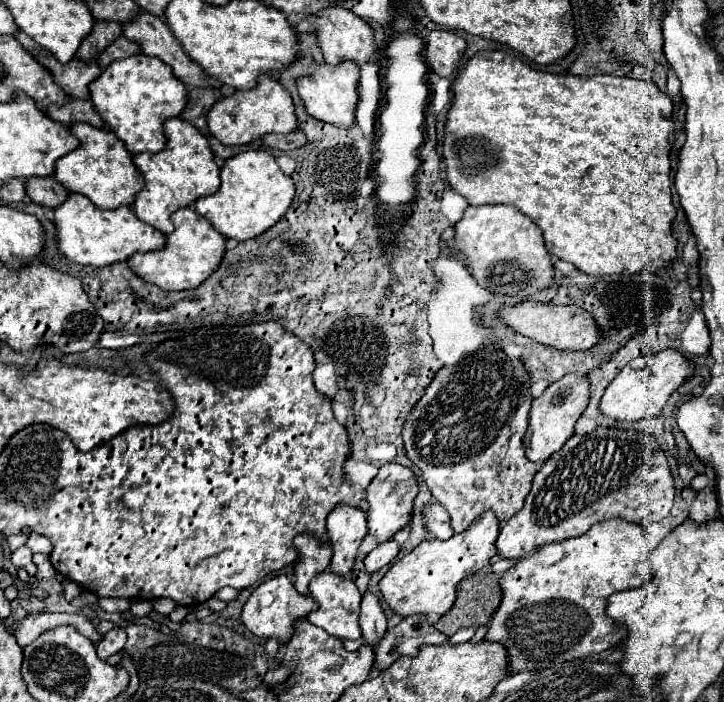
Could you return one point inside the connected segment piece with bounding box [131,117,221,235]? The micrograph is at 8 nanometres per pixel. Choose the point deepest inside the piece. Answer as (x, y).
(184, 171)

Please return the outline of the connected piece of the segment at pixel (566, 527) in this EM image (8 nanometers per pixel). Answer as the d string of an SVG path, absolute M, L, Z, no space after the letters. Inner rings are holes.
M597 427L591 435L571 437L535 473L523 509L511 517L497 537L503 559L523 559L545 543L587 533L595 523L625 519L653 523L669 515L675 487L661 447L645 431Z

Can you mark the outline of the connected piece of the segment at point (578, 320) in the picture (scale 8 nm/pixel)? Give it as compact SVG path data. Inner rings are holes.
M521 301L511 307L501 307L499 309L499 319L509 325L513 331L527 335L535 339L537 343L551 345L557 349L571 349L571 351L583 351L593 347L599 341L599 329L593 321L593 317L571 305L553 305L553 303L537 303L537 301Z

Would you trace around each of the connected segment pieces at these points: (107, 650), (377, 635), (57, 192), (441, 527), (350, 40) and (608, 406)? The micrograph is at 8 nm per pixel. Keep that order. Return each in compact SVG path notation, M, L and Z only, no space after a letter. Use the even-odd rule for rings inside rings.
M113 627L111 631L107 631L107 633L103 635L101 643L97 645L97 655L99 655L101 659L107 659L109 655L119 653L119 651L123 649L125 641L127 641L125 629L123 629L123 627Z
M369 591L363 595L363 601L361 601L359 625L361 625L363 645L369 645L369 647L377 647L377 643L387 633L387 619L379 605L379 599Z
M49 175L49 177L29 177L27 185L25 185L25 193L29 195L31 201L35 201L43 207L61 205L69 195L69 191L63 189L63 185L57 183L53 175Z
M431 501L423 507L423 523L427 533L435 539L449 539L453 535L449 525L449 513L437 501Z
M329 7L329 9L321 9L315 15L311 15L311 21L315 27L317 43L319 43L327 63L335 65L341 59L353 59L357 63L363 63L363 61L373 59L373 55L375 55L373 29L367 25L367 21L357 17L353 11L343 9L343 7Z
M665 349L649 357L637 357L627 367L623 367L617 377L607 385L599 403L599 411L619 423L637 423L645 417L657 417L671 393L691 375L693 365L673 349Z

